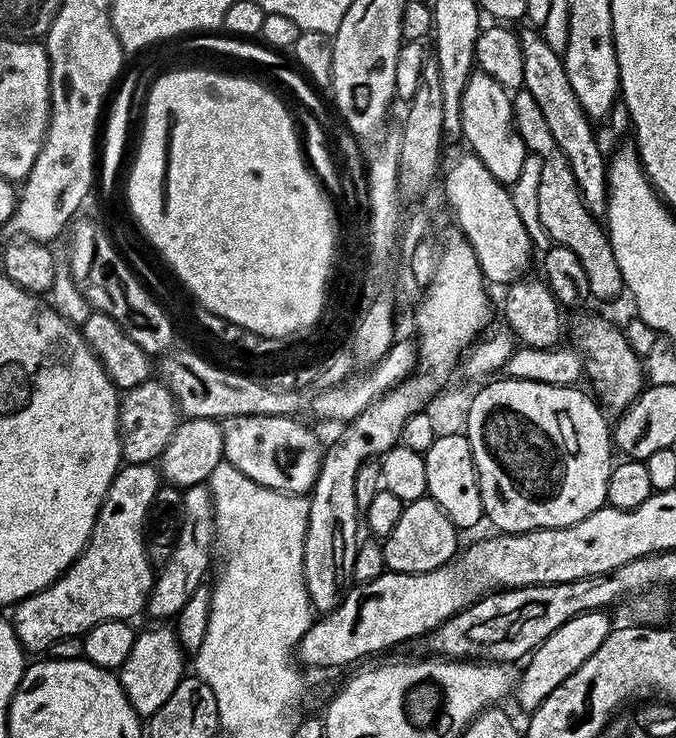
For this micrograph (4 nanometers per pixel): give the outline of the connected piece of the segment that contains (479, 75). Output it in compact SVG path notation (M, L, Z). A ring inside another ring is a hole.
M476 70L466 82L462 94L462 118L460 119L462 140L469 144L471 155L476 156L494 178L505 186L511 186L522 174L522 162L526 149L516 129L516 119L512 113L512 96L487 73Z

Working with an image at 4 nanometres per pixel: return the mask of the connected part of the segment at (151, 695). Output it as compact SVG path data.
M164 624L155 626L158 627L137 633L134 647L117 673L127 700L136 715L141 718L153 716L159 706L162 706L167 698L170 698L175 687L178 686L178 682L186 674L186 669L184 669L186 656L178 641L175 629L170 626L166 628L164 626L167 625Z

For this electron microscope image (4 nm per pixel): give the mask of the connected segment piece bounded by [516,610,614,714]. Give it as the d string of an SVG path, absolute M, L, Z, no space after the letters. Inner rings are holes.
M604 610L583 612L570 618L570 622L562 622L562 626L527 657L524 673L516 684L516 700L525 708L525 713L531 714L553 690L558 690L558 686L570 678L570 674L574 674L574 670L578 670L578 666L582 666L582 662L586 662L586 658L590 658L590 654L594 654L594 650L598 650L598 646L602 646L602 642L606 642L614 627L613 621L608 621L608 614Z

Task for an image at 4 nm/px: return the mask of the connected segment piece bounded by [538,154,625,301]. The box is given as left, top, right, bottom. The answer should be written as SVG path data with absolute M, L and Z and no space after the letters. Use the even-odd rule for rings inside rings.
M559 154L544 157L542 178L538 178L538 218L542 218L549 241L574 250L578 262L582 262L582 270L586 270L588 294L593 301L616 300L620 292L622 296L625 291L624 279L618 270L618 258L614 258L607 231L601 221L592 216L590 210L586 210L578 182L574 182L574 170L570 170L570 162L566 162L566 158Z

